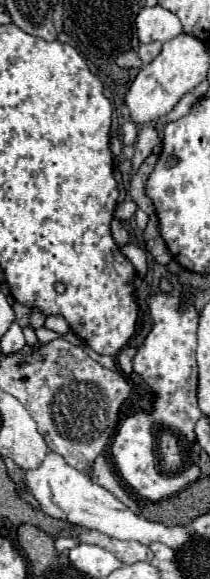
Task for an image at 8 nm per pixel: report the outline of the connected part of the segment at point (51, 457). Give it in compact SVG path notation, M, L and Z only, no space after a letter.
M49 452L39 468L25 472L25 484L29 486L31 494L39 502L41 510L51 518L67 520L71 524L79 524L87 530L103 532L103 534L117 538L117 540L137 540L141 544L163 542L173 550L181 548L185 542L191 540L191 536L187 534L187 528L183 528L183 526L163 526L159 522L145 520L143 516L135 516L111 492L107 492L105 488L91 482L85 472L79 472L73 466L69 466L55 452Z

